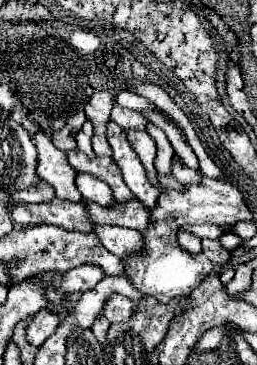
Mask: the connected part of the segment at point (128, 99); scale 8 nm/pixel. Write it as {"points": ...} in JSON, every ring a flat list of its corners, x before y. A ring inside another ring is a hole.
{"points":[[119,92,117,104,119,104,119,106,125,106,125,108,129,108,129,110,137,110,137,112,147,112,147,110,161,112,157,106,149,104,149,100,143,100,143,98,137,96,135,92]]}

